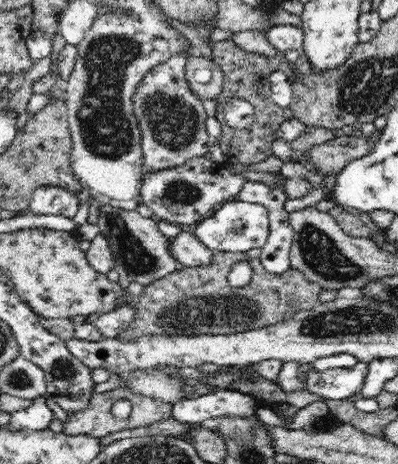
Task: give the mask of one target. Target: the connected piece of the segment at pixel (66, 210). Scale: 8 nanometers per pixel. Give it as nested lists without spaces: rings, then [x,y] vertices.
[[[39,186],[33,192],[28,210],[36,215],[61,215],[73,218],[80,207],[78,194],[59,186]]]

